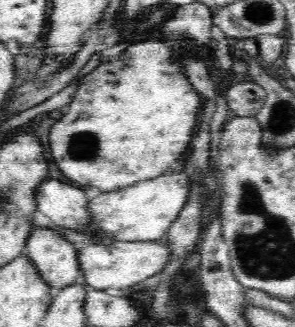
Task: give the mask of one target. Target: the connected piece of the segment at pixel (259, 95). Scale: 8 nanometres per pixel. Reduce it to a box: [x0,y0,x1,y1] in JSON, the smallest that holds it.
[224,82,267,116]

